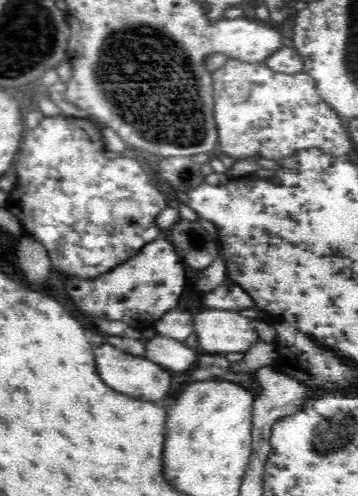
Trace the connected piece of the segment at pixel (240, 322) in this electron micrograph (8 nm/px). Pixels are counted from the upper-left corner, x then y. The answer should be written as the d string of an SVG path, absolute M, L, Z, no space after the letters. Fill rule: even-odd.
M206 308L192 317L193 329L206 351L224 355L228 351L245 353L256 341L258 333L252 320L239 311Z

